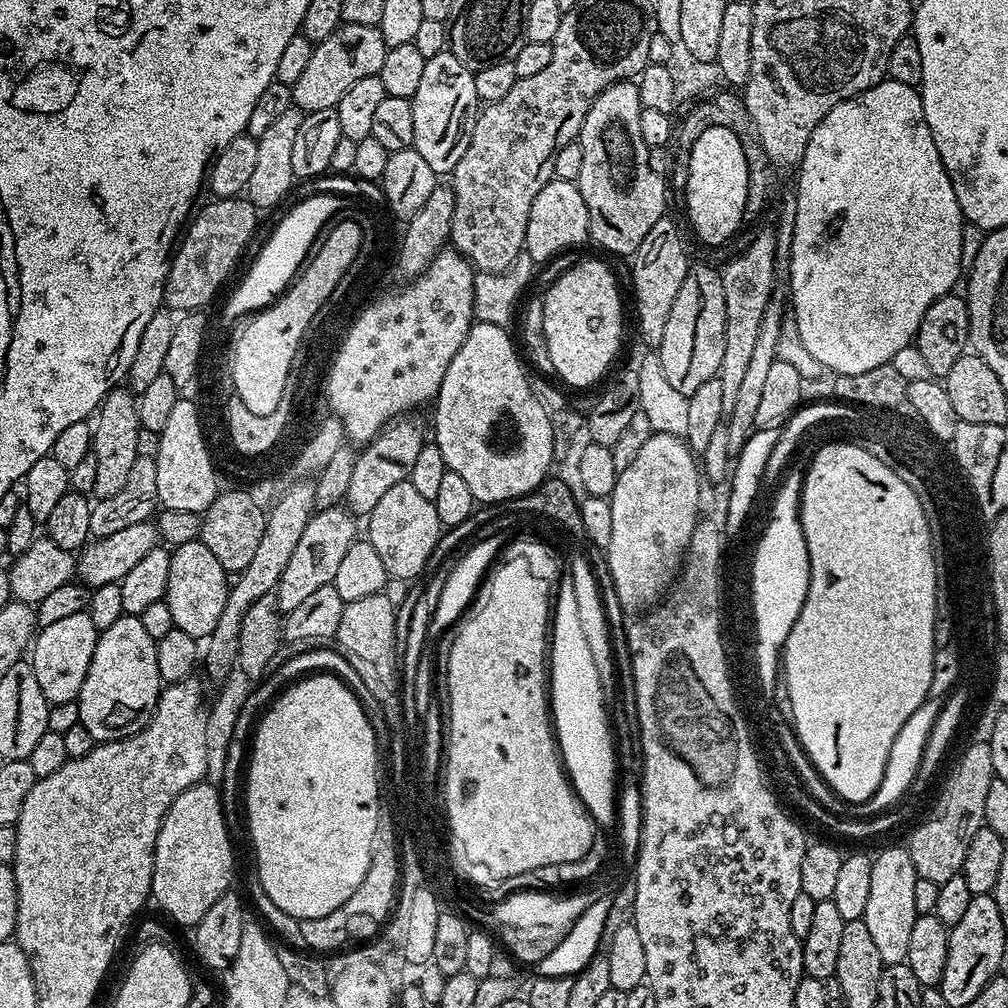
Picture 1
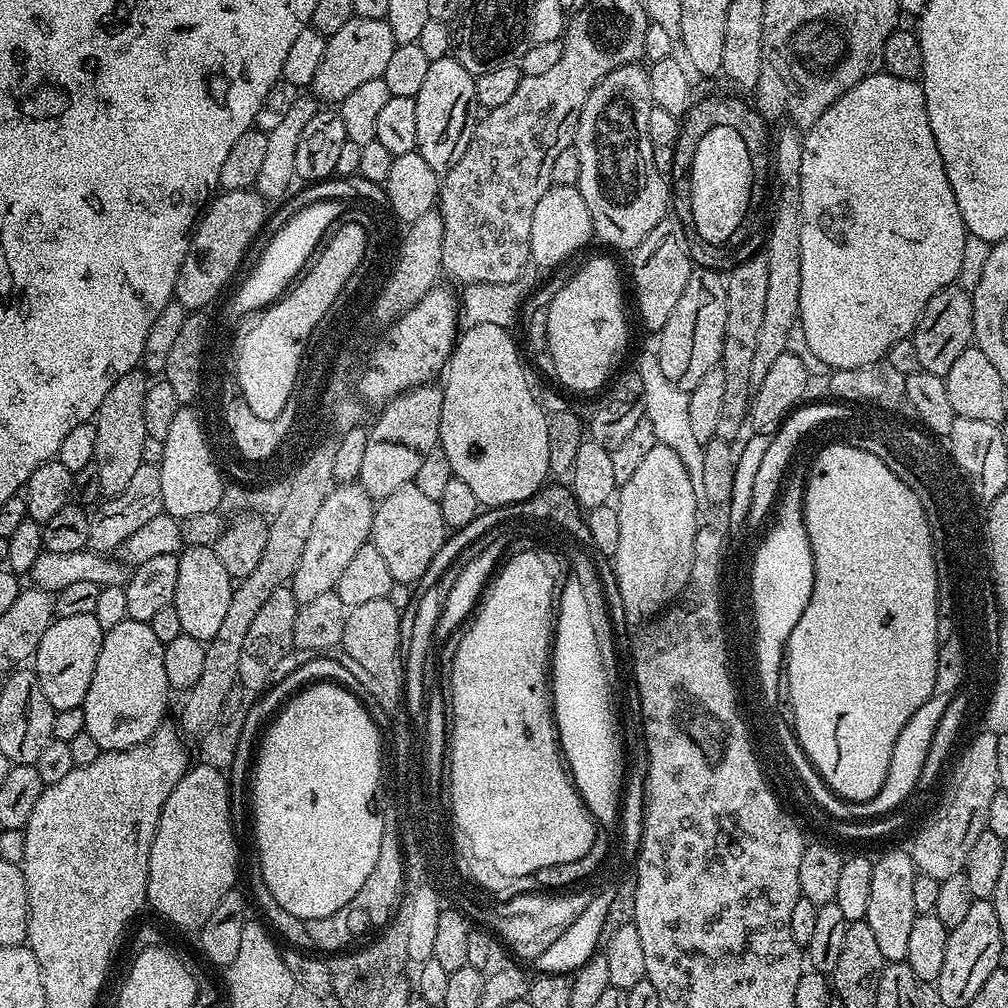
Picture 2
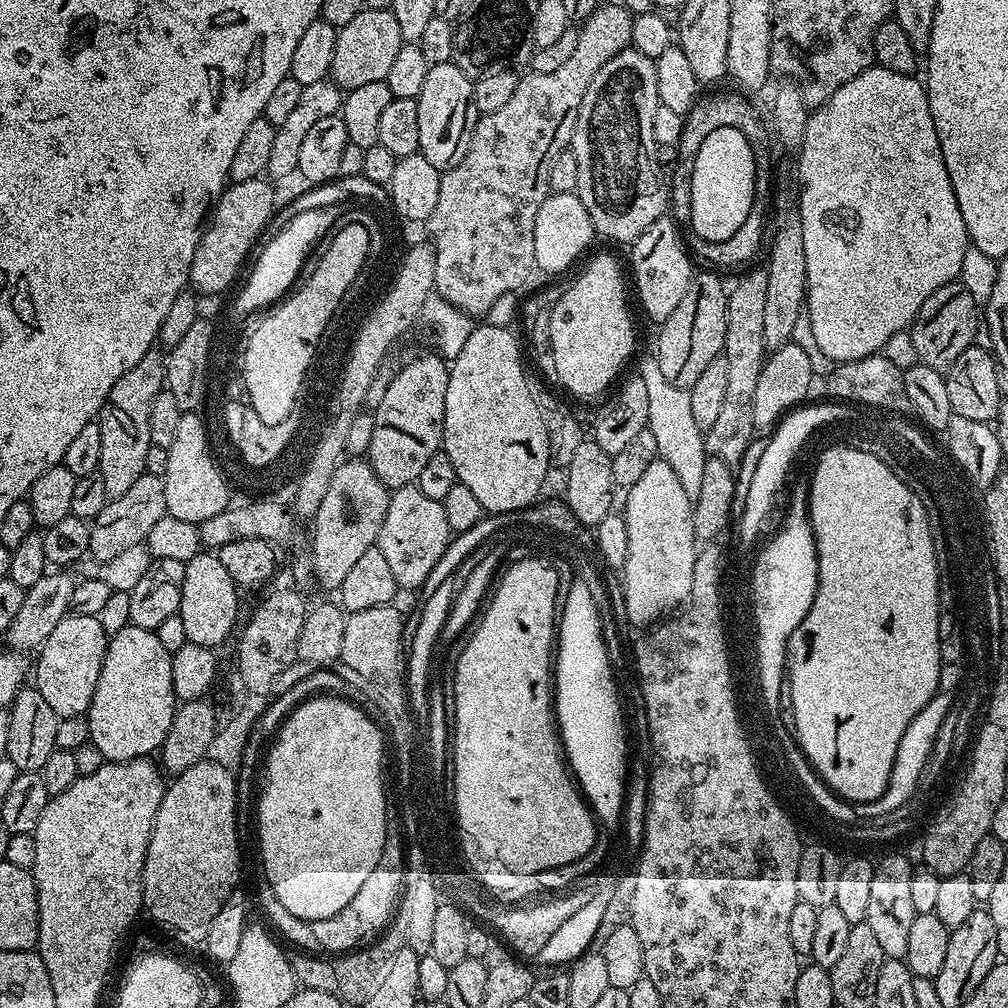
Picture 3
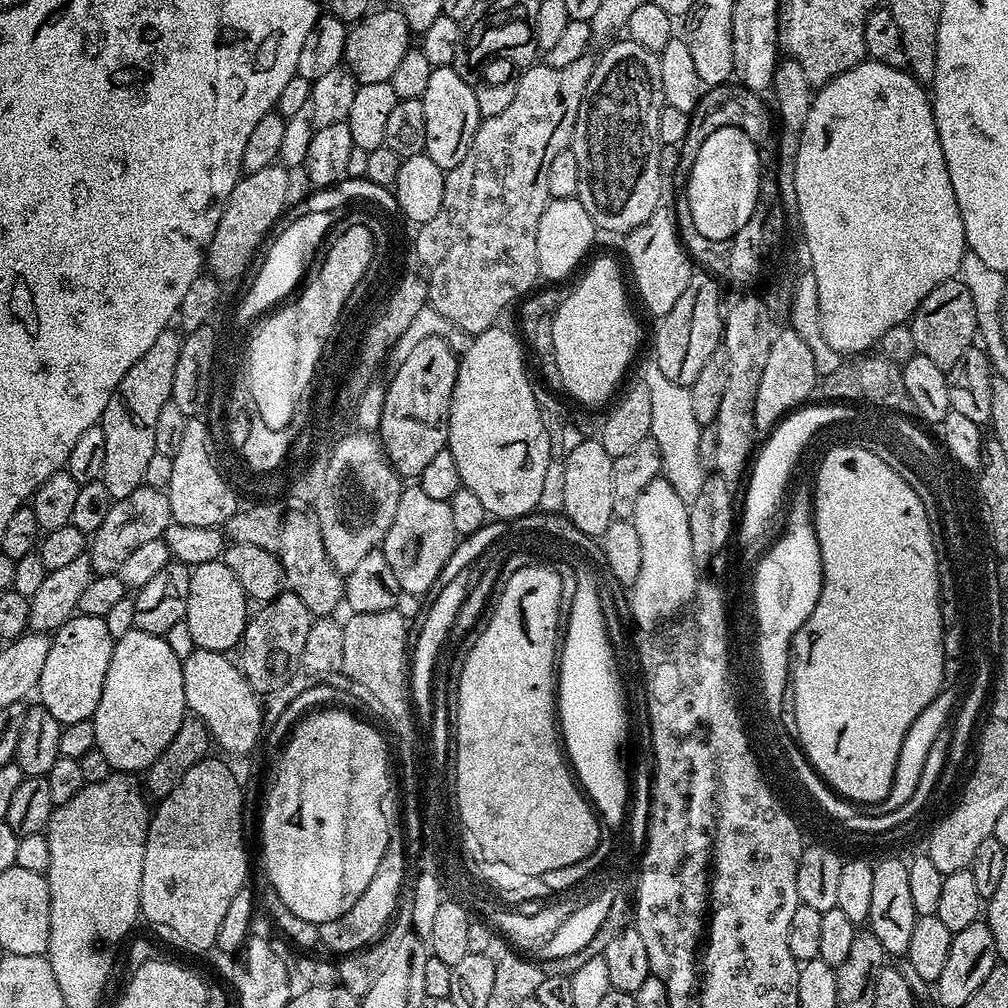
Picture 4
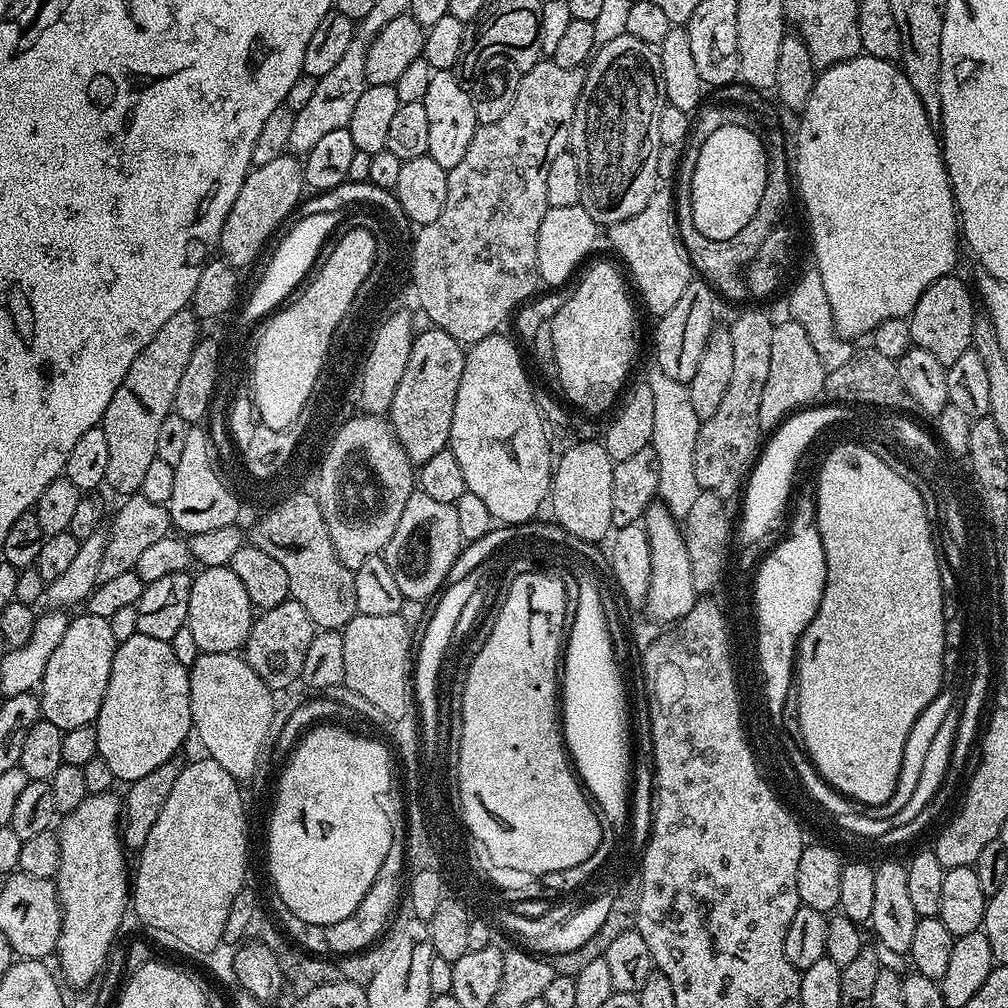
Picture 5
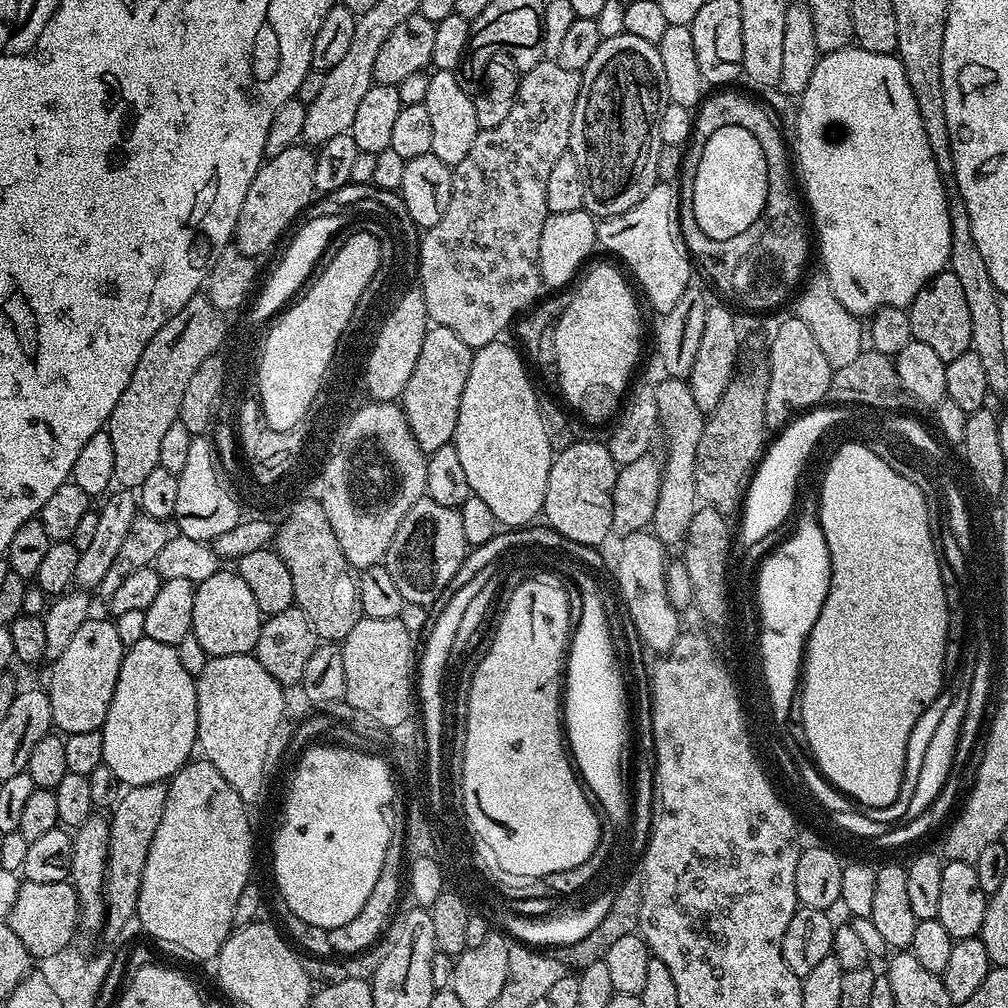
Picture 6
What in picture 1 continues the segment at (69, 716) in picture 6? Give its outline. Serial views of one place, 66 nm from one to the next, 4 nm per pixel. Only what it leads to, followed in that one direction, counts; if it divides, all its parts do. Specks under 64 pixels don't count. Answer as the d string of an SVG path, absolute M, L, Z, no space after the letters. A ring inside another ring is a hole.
M88 611L70 614L37 631L30 644L30 663L34 678L38 678L38 686L42 686L42 694L49 705L76 699L82 690L82 682L86 682L86 670L90 670L97 635Z

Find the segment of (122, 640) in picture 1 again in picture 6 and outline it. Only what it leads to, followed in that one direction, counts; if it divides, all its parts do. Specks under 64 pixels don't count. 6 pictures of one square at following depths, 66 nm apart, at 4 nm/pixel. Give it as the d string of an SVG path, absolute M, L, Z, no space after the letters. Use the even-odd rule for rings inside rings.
M143 636L126 649L103 726L104 764L129 788L167 782L189 763L198 741L196 677L186 674L175 647Z

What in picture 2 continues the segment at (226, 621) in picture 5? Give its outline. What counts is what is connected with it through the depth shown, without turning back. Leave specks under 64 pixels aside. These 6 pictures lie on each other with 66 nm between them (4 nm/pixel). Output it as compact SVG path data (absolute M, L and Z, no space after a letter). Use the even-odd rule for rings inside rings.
M188 546L178 555L178 586L174 589L172 605L178 610L185 636L201 642L214 638L229 609L234 581L226 574L226 566L218 562L215 547Z

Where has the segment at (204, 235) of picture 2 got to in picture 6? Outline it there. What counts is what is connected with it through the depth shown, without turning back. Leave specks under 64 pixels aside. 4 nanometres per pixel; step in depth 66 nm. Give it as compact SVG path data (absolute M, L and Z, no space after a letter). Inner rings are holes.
M299 143L282 150L282 154L267 157L260 165L258 174L254 174L254 182L250 182L250 190L246 190L246 202L242 202L242 214L238 214L236 223L234 244L242 254L260 258L263 252L270 251L279 242L280 235L288 227L291 229L303 217L306 206L317 195L315 161L316 152Z

